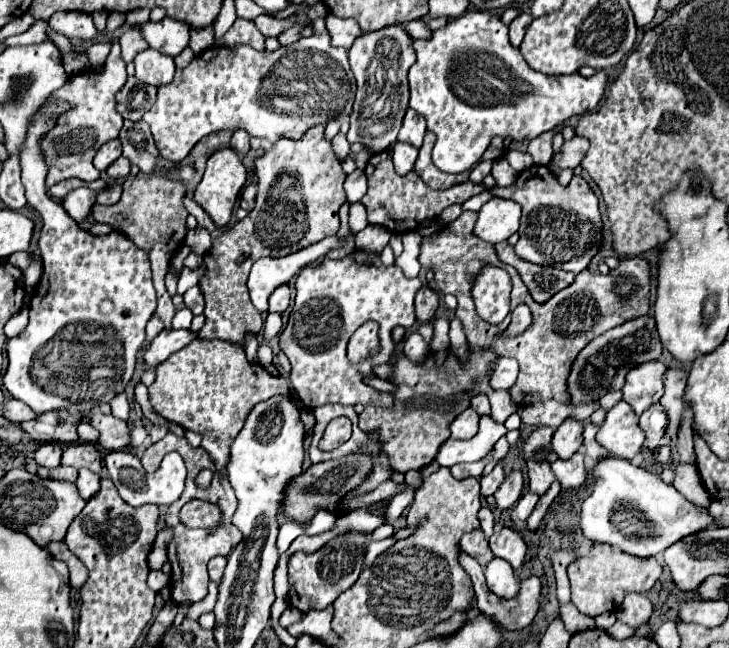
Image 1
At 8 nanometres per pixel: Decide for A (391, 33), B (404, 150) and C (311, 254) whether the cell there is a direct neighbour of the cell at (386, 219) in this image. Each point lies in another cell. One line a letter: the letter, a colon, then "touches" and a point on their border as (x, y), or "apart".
A: touches (382, 150)
B: touches (394, 168)
C: apart

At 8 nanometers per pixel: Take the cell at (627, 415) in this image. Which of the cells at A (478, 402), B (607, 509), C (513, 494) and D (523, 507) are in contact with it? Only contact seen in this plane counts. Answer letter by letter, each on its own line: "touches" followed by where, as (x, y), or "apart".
A: apart
B: touches (619, 456)
C: apart
D: apart

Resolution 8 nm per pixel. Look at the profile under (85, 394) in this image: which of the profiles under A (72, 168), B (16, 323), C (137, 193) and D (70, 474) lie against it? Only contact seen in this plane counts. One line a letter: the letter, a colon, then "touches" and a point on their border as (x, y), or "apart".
A: touches (46, 132)
B: touches (26, 324)
C: touches (149, 264)
D: apart

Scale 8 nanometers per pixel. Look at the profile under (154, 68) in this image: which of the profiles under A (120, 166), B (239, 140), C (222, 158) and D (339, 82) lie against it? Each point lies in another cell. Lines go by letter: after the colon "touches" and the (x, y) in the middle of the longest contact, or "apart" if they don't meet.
A: apart
B: apart
C: apart
D: touches (169, 81)

